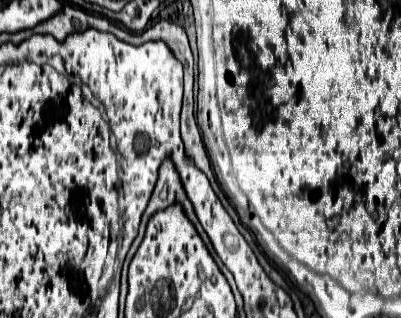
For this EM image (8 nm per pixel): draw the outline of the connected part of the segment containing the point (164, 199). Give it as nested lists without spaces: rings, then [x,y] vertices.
[[[165,160],[163,166],[159,168],[159,180],[157,180],[157,186],[153,190],[153,196],[151,196],[151,200],[147,204],[147,210],[145,210],[143,218],[141,218],[139,228],[141,226],[145,228],[147,222],[149,222],[149,218],[153,214],[157,214],[159,210],[165,210],[165,208],[169,208],[173,204],[181,204],[181,208],[185,212],[187,210],[193,210],[191,208],[191,202],[185,196],[185,190],[183,190],[183,186],[179,182],[179,176],[177,176],[173,164],[169,160]]]

